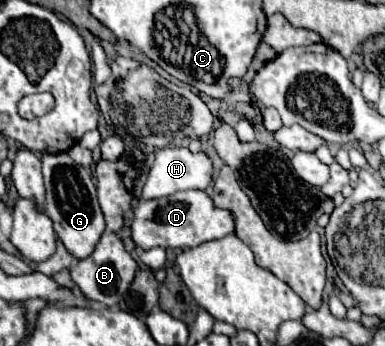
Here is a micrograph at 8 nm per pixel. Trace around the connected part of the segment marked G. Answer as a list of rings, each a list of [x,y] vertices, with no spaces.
[[[66,152],[44,154],[42,172],[46,184],[46,214],[54,222],[54,230],[74,258],[86,258],[92,254],[96,242],[104,232],[104,216],[98,206],[96,186],[92,182],[90,168],[76,164]]]

